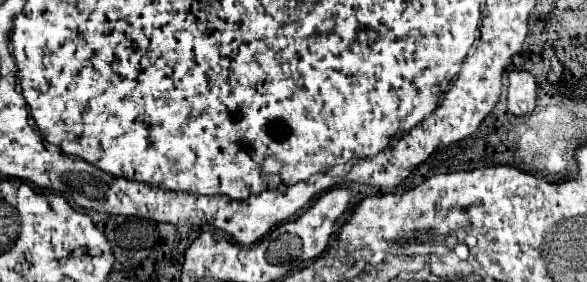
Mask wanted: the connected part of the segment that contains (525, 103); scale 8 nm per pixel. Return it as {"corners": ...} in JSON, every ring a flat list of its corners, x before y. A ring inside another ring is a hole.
{"corners":[[514,71,508,77,508,111,526,115,532,113,536,107,536,91,538,91,538,81,532,73,528,71]]}

